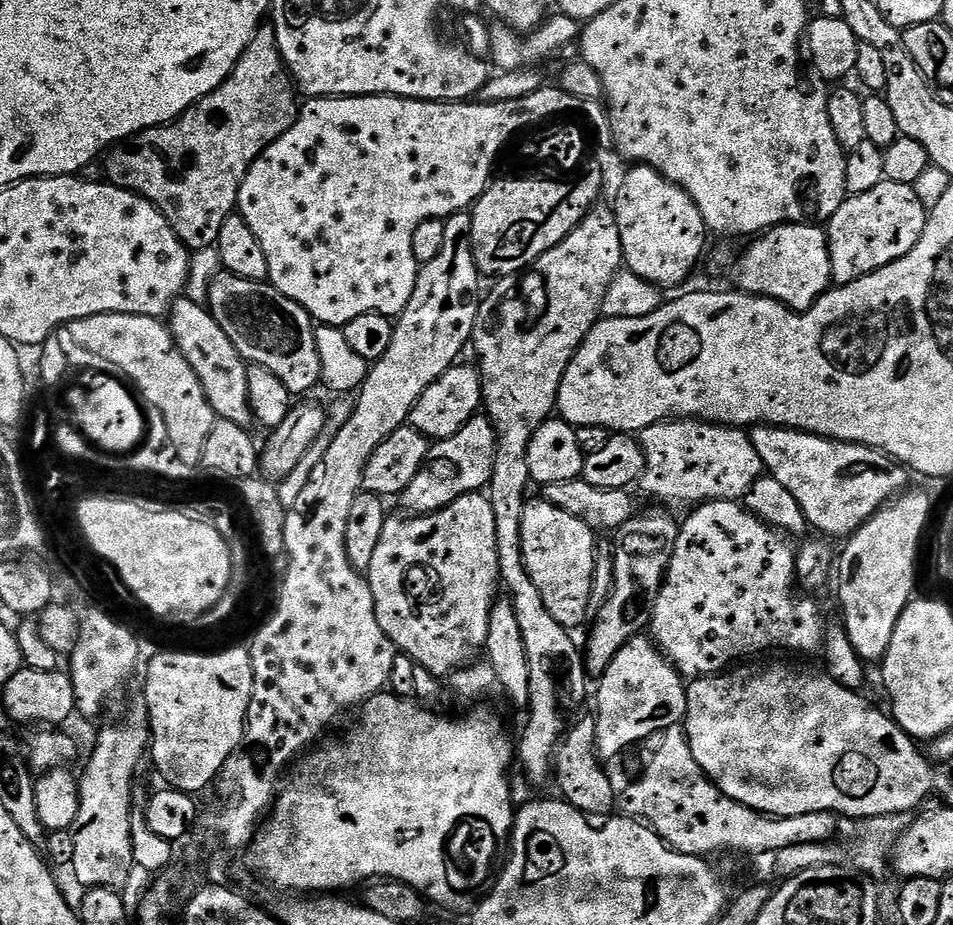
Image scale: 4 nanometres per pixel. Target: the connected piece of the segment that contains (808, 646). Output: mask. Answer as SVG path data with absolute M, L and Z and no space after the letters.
M710 500L689 512L692 513L680 524L676 549L670 558L668 573L664 575L664 585L656 596L650 625L651 639L676 665L681 676L714 676L743 661L740 660L743 656L772 647L819 653L824 646L826 623L814 599L799 600L792 593L792 588L797 587L797 549L788 541L791 539L769 528L743 503L735 500Z

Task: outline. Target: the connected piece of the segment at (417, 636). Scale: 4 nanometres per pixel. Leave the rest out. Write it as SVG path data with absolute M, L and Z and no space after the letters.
M471 492L436 512L412 514L404 519L408 520L390 518L386 522L366 573L374 594L378 626L382 626L403 655L405 652L428 671L425 673L436 678L447 677L471 665L468 663L479 652L481 655L488 637L490 610L498 599L496 587L499 589L502 584L492 502L487 495Z

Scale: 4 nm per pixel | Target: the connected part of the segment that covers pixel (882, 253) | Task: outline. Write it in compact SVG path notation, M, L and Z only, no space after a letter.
M883 180L866 194L848 196L826 224L833 281L849 284L902 258L922 238L927 220L928 212L911 184Z

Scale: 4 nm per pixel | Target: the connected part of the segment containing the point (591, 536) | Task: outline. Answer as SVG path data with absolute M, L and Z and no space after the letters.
M536 498L533 504L525 503L520 533L524 568L542 594L547 610L561 626L575 630L590 612L597 533L586 521L566 514L566 510L558 510L558 506L547 504L543 498Z

